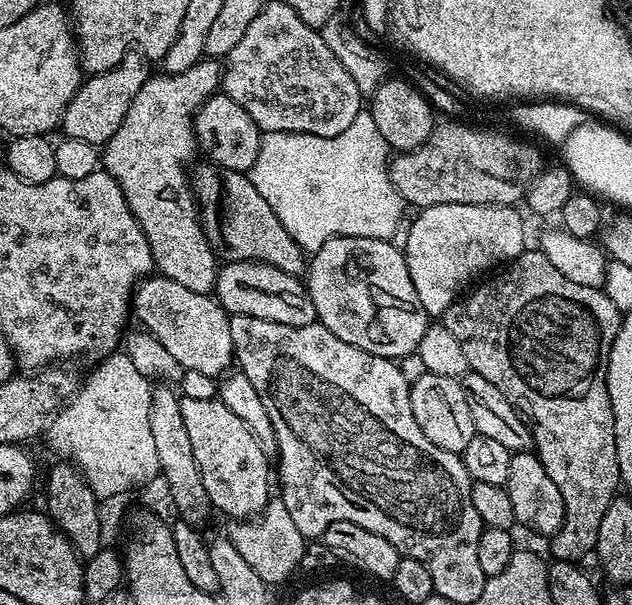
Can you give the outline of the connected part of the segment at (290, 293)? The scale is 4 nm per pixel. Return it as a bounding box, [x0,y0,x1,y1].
[214,261,317,326]

